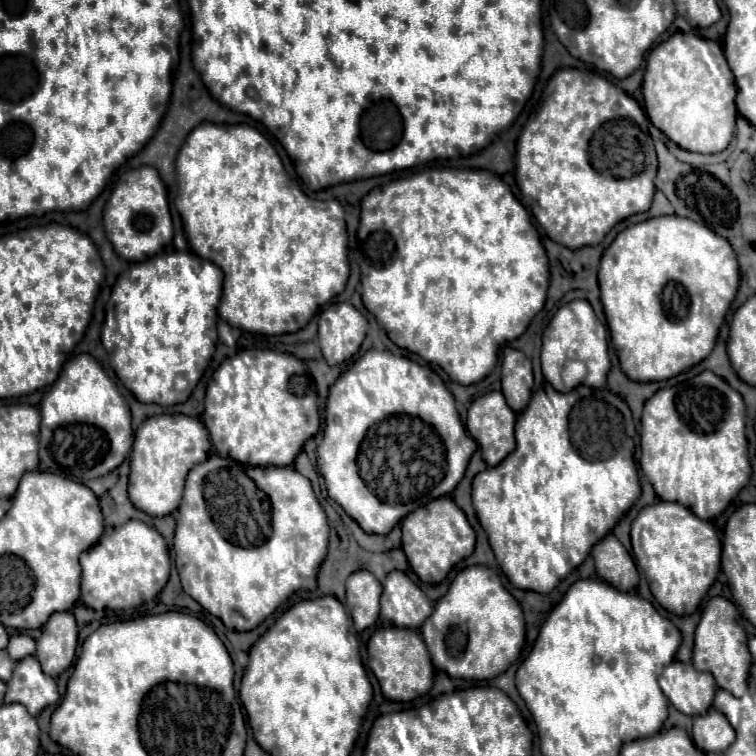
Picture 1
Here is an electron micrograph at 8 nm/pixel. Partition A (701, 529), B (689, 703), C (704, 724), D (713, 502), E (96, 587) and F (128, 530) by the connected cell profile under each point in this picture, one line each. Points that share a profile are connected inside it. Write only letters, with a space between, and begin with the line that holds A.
A
B
C
D
E F

